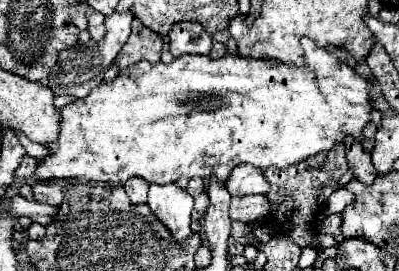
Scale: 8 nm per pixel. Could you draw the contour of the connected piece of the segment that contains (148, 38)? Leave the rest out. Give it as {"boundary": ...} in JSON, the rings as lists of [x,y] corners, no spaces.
{"boundary":[[[133,18],[133,32],[115,62],[119,64],[119,68],[127,68],[129,64],[135,64],[141,60],[155,64],[161,58],[161,46],[163,46],[161,36],[149,30],[147,26],[143,26],[139,18]]]}

